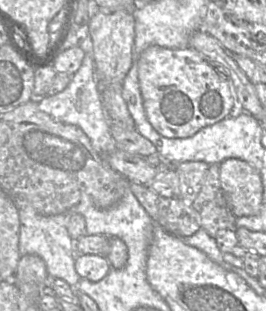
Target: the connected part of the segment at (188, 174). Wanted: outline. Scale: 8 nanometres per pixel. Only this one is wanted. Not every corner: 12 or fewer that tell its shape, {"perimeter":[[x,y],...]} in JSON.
{"perimeter":[[201,161],[175,165],[177,198],[192,205],[209,166]]}

